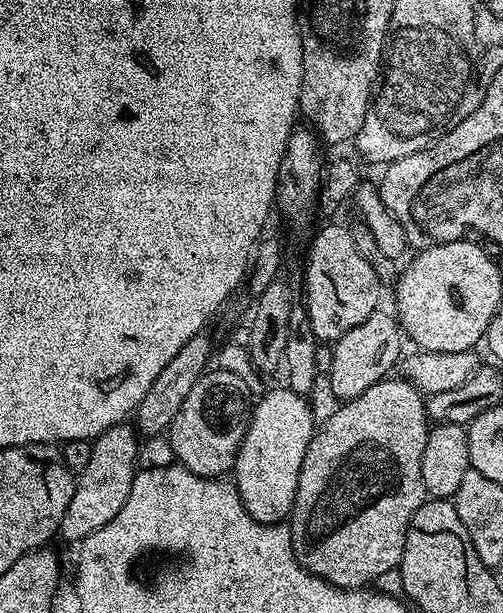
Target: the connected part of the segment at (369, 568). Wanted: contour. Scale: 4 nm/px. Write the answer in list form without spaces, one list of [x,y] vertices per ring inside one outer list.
[[[394,375],[387,376],[385,379],[377,381],[372,387],[368,387],[368,391],[364,391],[364,395],[339,404],[336,415],[332,415],[332,419],[323,421],[317,426],[314,438],[308,443],[308,451],[304,455],[304,463],[300,467],[296,499],[288,518],[294,554],[299,563],[312,575],[316,575],[320,579],[324,579],[341,589],[360,589],[369,586],[371,583],[374,583],[377,577],[382,577],[385,573],[392,572],[393,569],[395,572],[401,566],[402,552],[404,551],[406,532],[410,526],[410,520],[428,497],[422,482],[422,476],[420,475],[420,467],[424,459],[424,443],[426,442],[428,432],[426,401],[415,385],[411,385],[405,379],[395,377]]]

